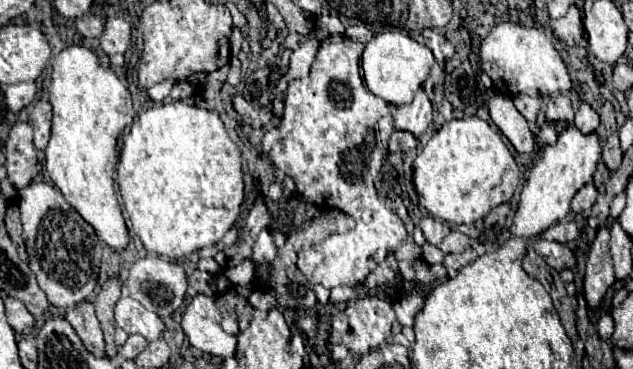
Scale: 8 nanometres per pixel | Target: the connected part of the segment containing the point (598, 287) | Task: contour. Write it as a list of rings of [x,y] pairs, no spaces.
[[[599,228],[587,256],[587,270],[583,278],[583,294],[587,306],[593,310],[601,304],[605,292],[615,284],[613,260],[609,254],[609,228]]]

